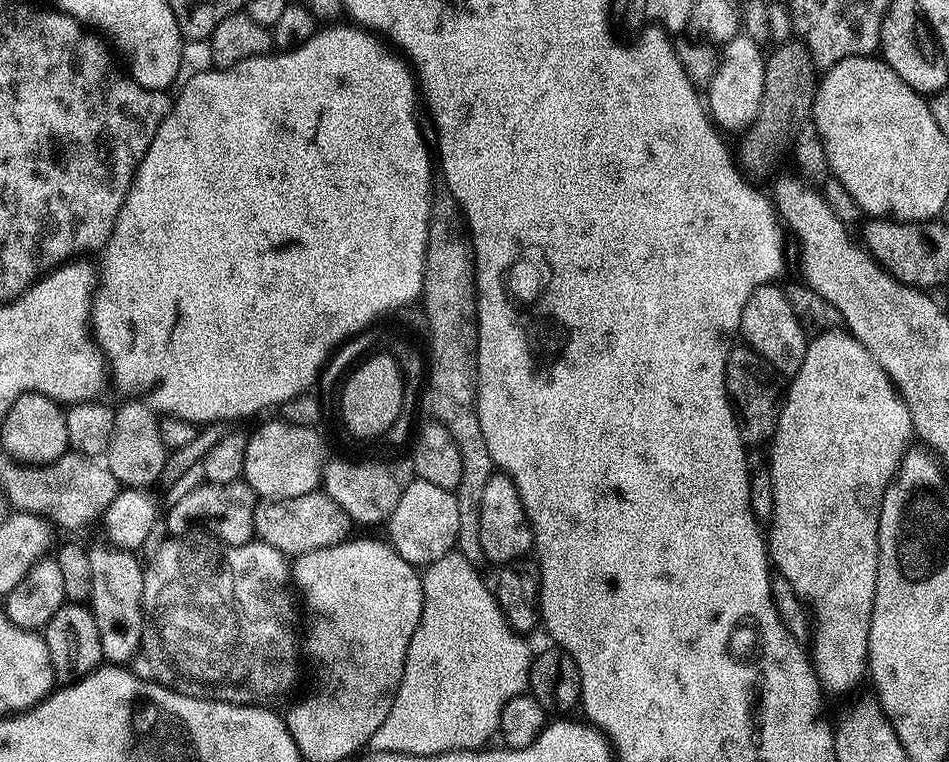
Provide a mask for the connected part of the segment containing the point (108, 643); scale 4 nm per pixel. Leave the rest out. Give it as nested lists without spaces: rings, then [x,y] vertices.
[[[103,543],[88,548],[92,579],[90,607],[94,622],[98,622],[104,660],[112,666],[124,666],[141,651],[144,639],[144,568],[131,551]]]

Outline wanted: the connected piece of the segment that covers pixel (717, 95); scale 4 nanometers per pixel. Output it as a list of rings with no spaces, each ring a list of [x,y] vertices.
[[[747,34],[736,36],[723,45],[720,52],[720,65],[714,78],[706,85],[706,107],[713,124],[721,133],[747,133],[759,118],[764,98],[764,61],[765,53]]]

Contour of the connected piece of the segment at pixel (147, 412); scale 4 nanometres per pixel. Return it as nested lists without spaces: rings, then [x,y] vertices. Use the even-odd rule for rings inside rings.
[[[128,398],[124,405],[116,408],[114,438],[110,438],[106,463],[114,474],[117,485],[124,488],[151,489],[151,484],[161,479],[169,453],[170,450],[162,442],[160,416],[151,403],[140,398]]]

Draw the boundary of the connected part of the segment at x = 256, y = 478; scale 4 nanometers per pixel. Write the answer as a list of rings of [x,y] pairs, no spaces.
[[[273,418],[256,433],[247,437],[245,462],[242,479],[255,490],[257,497],[264,500],[298,498],[310,494],[321,487],[324,479],[324,440],[316,433],[315,427],[290,424]]]

